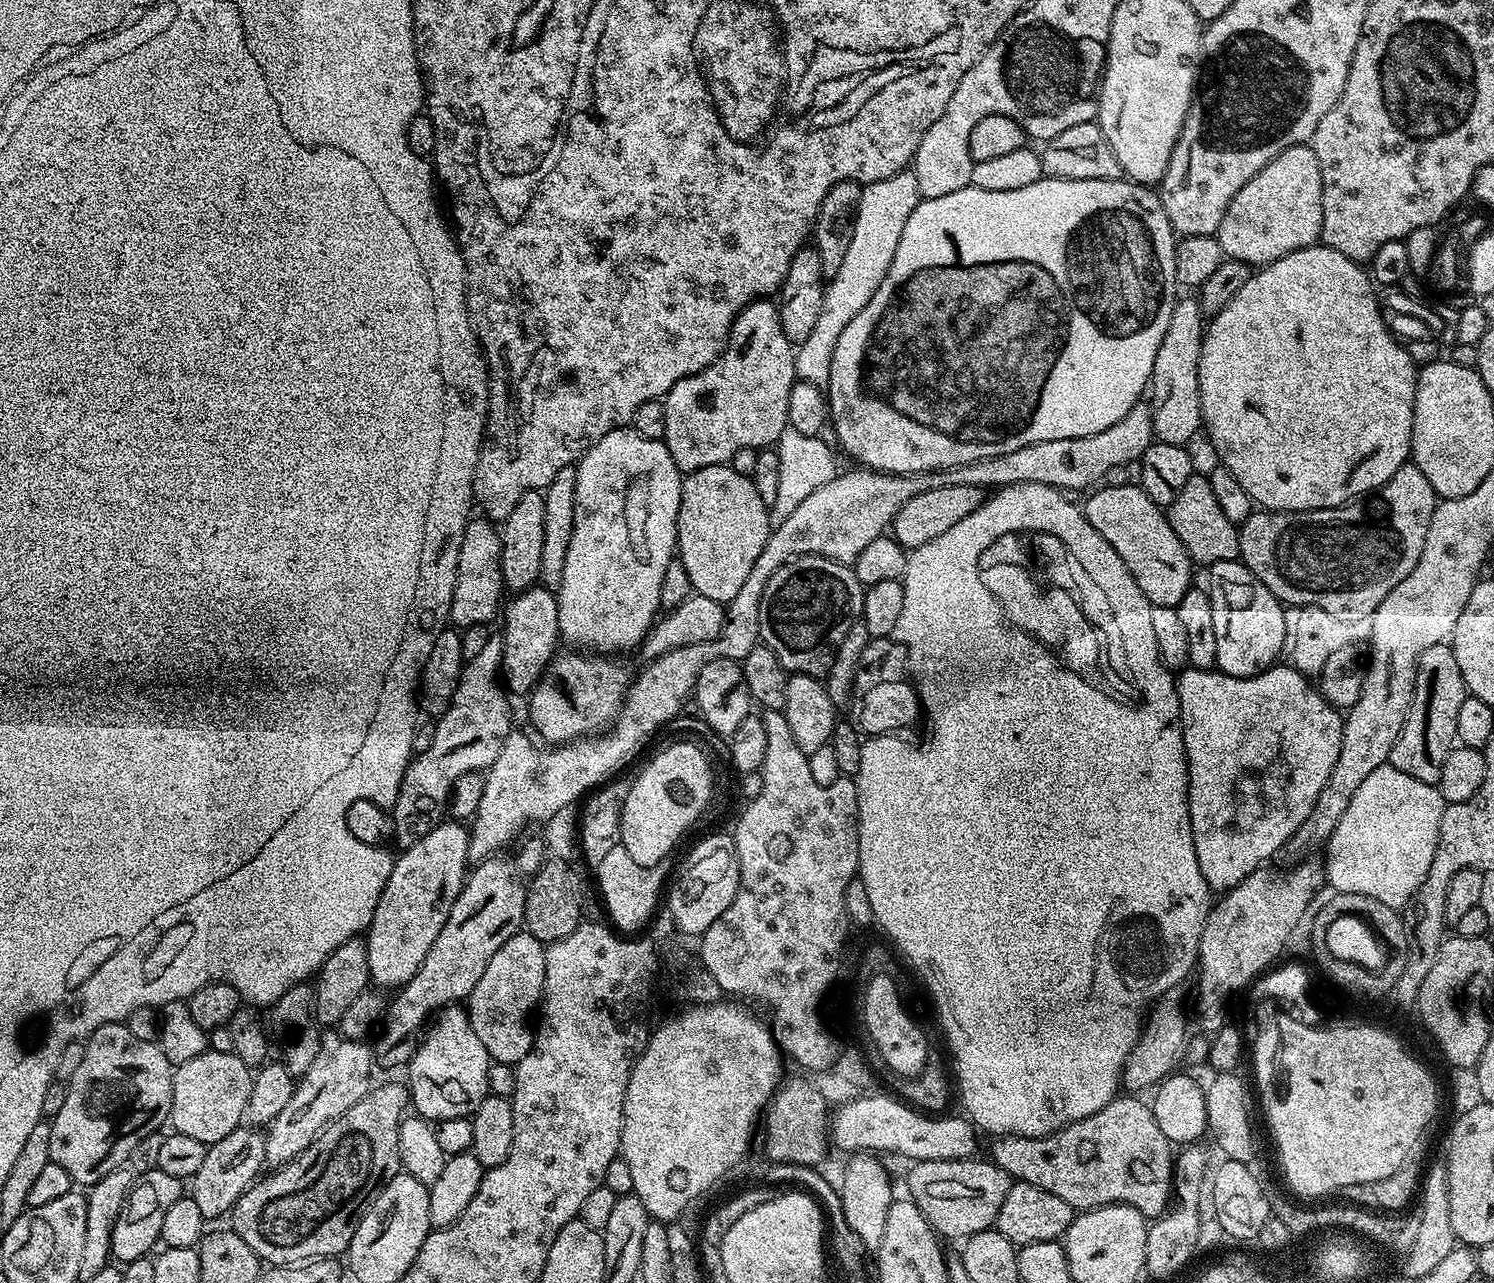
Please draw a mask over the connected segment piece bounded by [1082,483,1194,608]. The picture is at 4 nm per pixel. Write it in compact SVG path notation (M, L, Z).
M1130 483L1113 488L1100 486L1092 494L1082 504L1090 526L1118 550L1118 558L1126 562L1126 570L1138 582L1138 590L1146 594L1152 605L1176 608L1182 602L1182 594L1193 587L1194 565L1182 542L1178 542L1178 534L1174 534L1161 505L1154 503L1143 488Z

